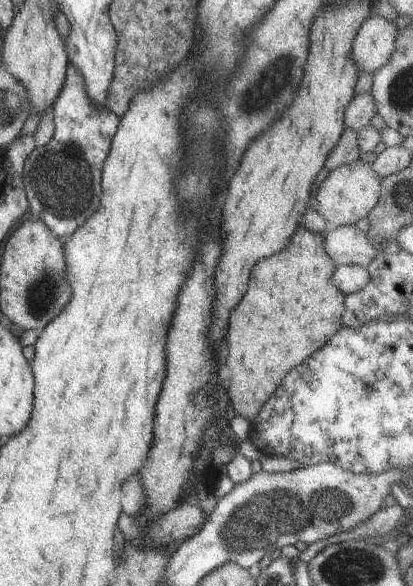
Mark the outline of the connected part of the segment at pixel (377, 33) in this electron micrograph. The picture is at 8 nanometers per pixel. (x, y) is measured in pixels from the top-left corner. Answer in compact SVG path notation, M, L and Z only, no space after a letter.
M381 16L367 18L353 38L353 60L359 72L373 74L384 65L394 49L397 29L394 21Z

